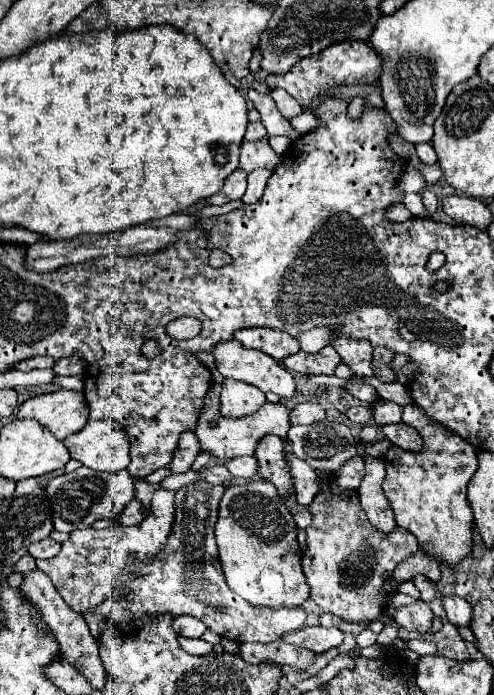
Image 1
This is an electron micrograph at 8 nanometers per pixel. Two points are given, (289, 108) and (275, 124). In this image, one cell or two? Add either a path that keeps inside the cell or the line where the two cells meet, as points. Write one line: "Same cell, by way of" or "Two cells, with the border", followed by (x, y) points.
Two cells, with the border (270, 94), (270, 97), (276, 102), (280, 113), (288, 119)

